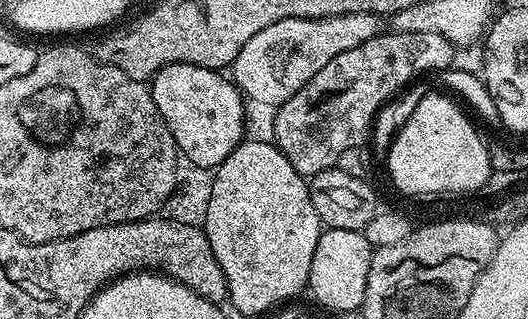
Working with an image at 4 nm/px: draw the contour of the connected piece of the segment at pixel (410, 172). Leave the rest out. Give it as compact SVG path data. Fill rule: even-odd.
M430 93L415 103L410 118L403 123L402 130L391 143L390 154L386 157L394 189L432 191L436 195L470 195L490 178L492 168L488 145L482 142L473 123L462 114L463 106L457 100L451 100L438 93Z

